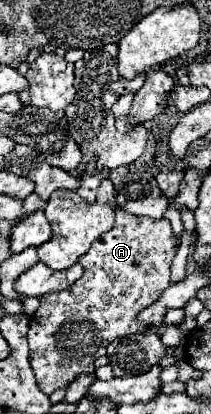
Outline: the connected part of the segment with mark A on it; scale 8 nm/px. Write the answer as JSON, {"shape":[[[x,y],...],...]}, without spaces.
{"shape":[[[116,208],[116,224],[108,232],[104,232],[92,248],[80,256],[80,264],[84,266],[84,276],[76,280],[66,292],[52,292],[40,298],[40,306],[30,316],[30,330],[28,330],[28,344],[30,344],[30,364],[38,382],[38,388],[44,394],[52,394],[58,388],[68,386],[78,374],[92,372],[95,358],[106,354],[106,348],[114,338],[150,330],[152,326],[142,324],[138,320],[140,310],[150,306],[170,284],[170,266],[178,252],[176,236],[172,226],[166,218],[152,220],[144,216],[132,216],[120,208]]]}

